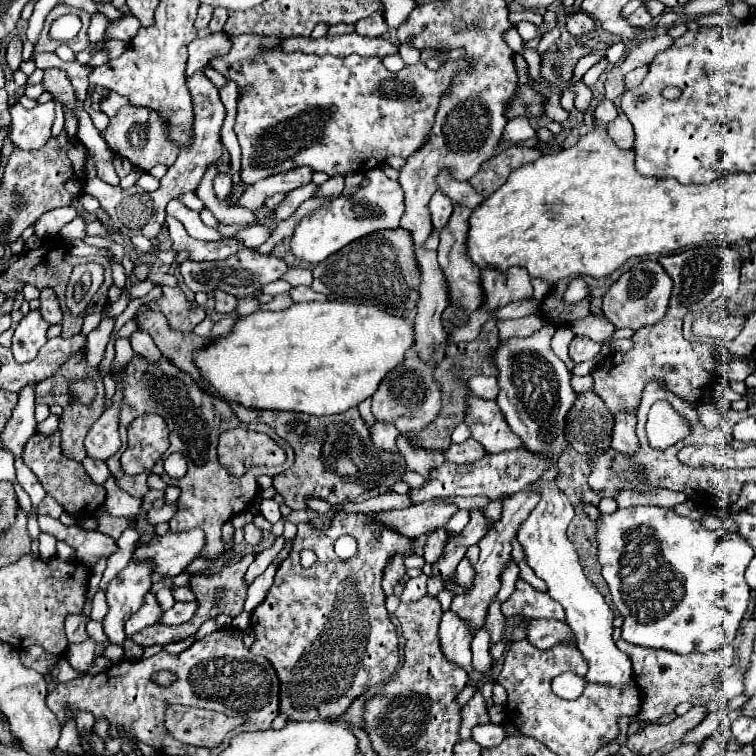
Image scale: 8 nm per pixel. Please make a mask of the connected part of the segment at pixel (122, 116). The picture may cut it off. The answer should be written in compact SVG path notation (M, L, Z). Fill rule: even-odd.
M130 103L118 109L118 115L108 123L104 131L104 139L116 155L126 157L134 167L146 169L154 167L156 163L172 165L178 157L178 145L168 139L168 125L162 121L160 113Z

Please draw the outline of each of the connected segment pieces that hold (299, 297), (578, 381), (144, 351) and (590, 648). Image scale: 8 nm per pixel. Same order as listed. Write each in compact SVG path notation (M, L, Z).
M304 285L292 287L292 289L290 289L290 295L292 295L292 299L298 301L298 303L302 303L302 301L326 301L324 295L314 293L310 287L304 287Z
M586 375L586 377L572 377L572 389L576 391L576 393L584 393L584 391L594 391L594 381L592 381L592 377L590 375Z
M136 329L132 335L130 335L130 341L132 341L132 349L134 353L138 355L144 355L146 359L150 361L158 361L160 359L160 349L154 345L154 339L150 337L150 333L142 331L142 329Z
M538 481L538 495L538 505L530 511L528 519L518 527L516 535L520 545L524 547L526 561L534 569L534 573L546 581L550 597L564 607L566 623L574 631L578 647L588 663L586 679L618 689L634 687L636 681L630 657L626 657L626 653L622 653L612 639L614 613L604 601L604 597L596 591L596 587L584 577L582 567L578 563L578 553L566 537L566 527L574 517L574 507L568 501L568 497L558 489L556 481Z

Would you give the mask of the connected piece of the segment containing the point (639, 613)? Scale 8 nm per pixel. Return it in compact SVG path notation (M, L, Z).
M636 505L618 509L612 515L602 515L596 539L602 577L606 579L612 601L624 619L624 641L680 655L716 651L734 643L750 601L750 587L744 581L744 571L754 557L754 551L742 541L742 537L728 529L706 531L698 521L678 517L672 509Z

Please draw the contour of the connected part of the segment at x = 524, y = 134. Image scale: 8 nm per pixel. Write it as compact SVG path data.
M514 119L514 121L508 121L508 125L504 129L504 135L502 135L502 141L518 143L518 141L536 137L536 131L530 127L530 121L526 121L526 119Z

